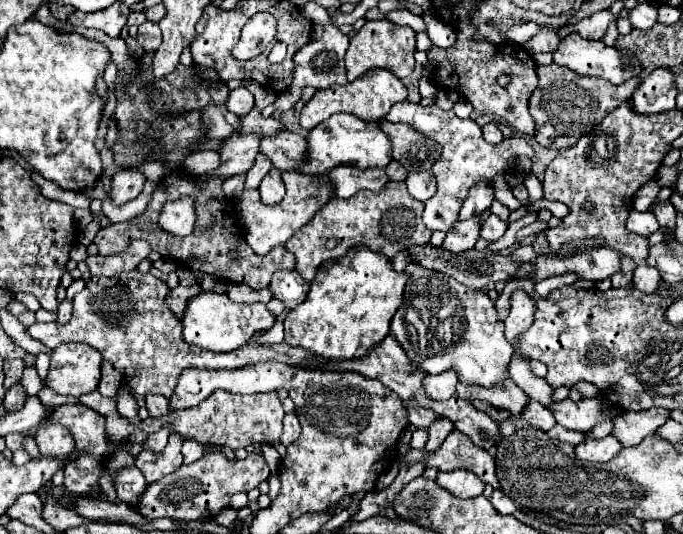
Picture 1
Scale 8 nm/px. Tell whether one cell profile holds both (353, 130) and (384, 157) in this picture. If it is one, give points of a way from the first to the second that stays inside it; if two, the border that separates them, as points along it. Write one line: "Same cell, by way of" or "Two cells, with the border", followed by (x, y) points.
Same cell, by way of (357, 138)

